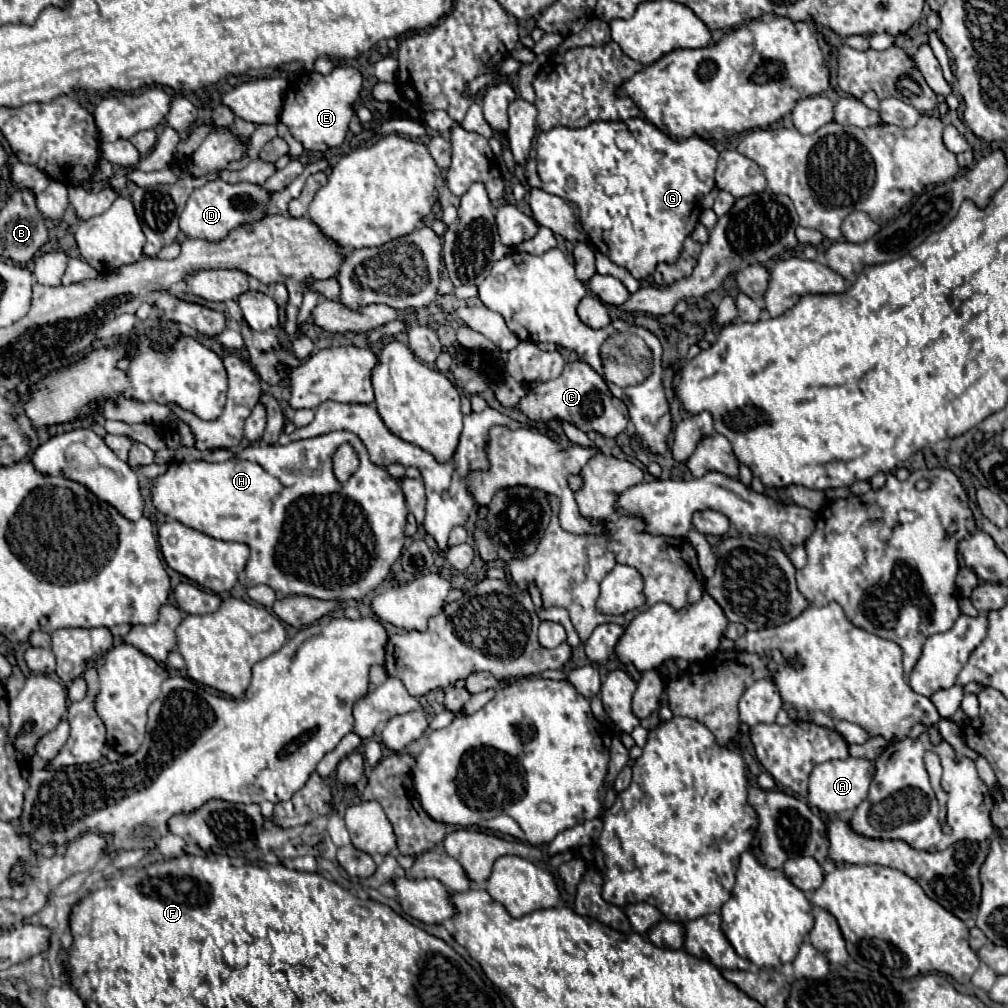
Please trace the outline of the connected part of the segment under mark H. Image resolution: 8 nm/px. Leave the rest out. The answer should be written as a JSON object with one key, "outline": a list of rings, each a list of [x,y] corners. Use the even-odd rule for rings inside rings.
{"outline":[[[334,431],[284,446],[256,443],[246,447],[240,457],[232,457],[222,463],[170,463],[168,471],[156,479],[156,487],[152,489],[154,507],[166,517],[214,539],[246,543],[250,547],[246,585],[268,585],[274,589],[276,599],[290,595],[342,601],[362,599],[384,583],[406,541],[406,501],[400,485],[388,475],[386,469],[368,459],[366,447],[354,433]],[[342,443],[352,443],[360,457],[358,471],[344,485],[338,483],[332,473],[332,453]]]}

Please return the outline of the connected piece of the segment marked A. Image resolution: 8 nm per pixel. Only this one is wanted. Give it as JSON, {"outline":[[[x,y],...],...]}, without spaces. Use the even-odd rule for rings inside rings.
{"outline":[[[848,757],[844,761],[820,763],[810,773],[808,801],[824,813],[842,813],[848,809],[856,809],[868,797],[868,787],[872,779],[874,779],[874,763],[868,759]]]}

